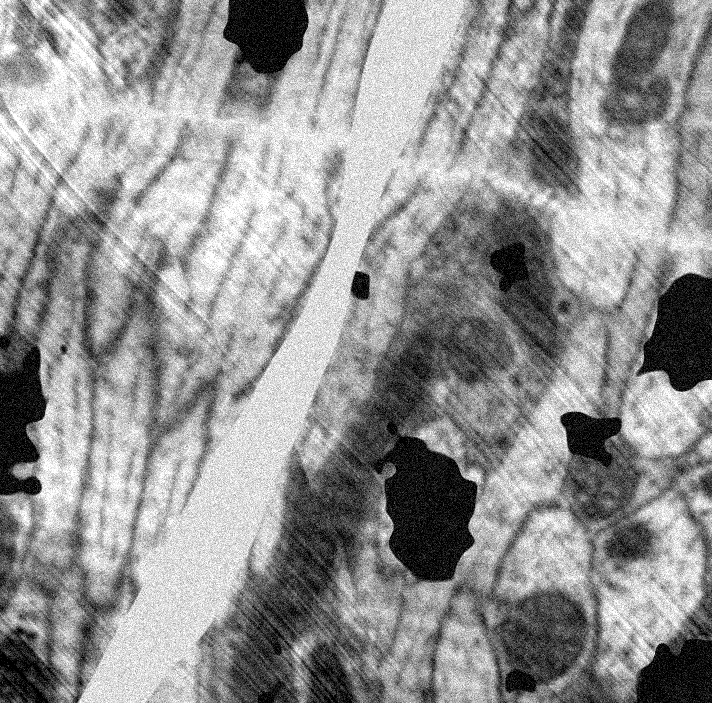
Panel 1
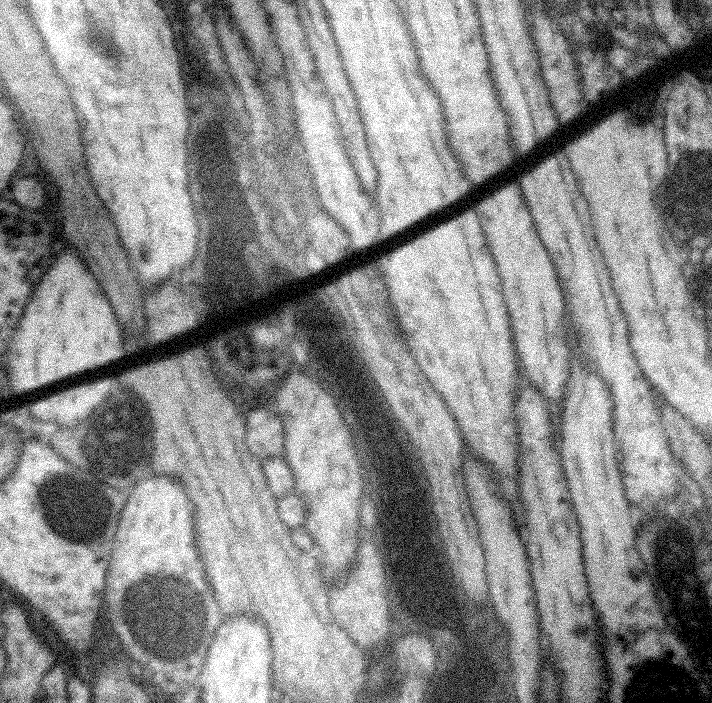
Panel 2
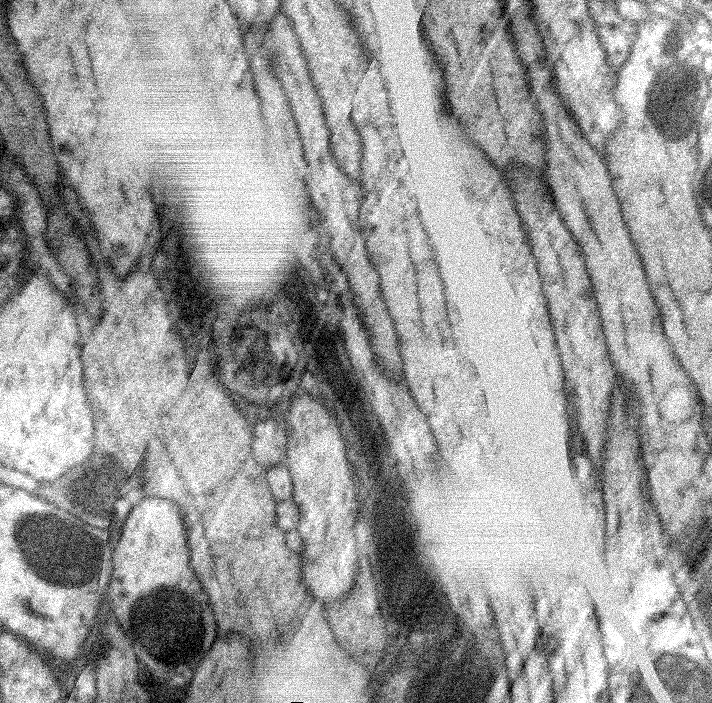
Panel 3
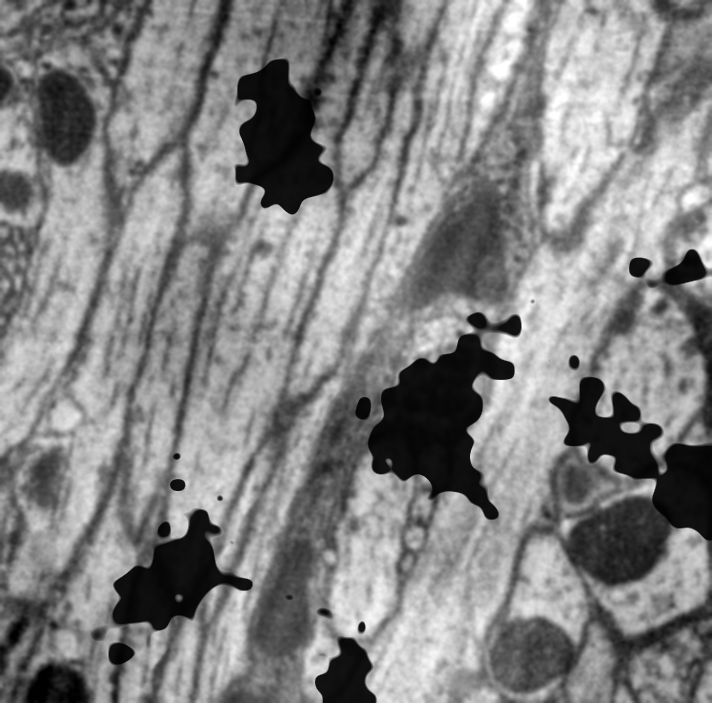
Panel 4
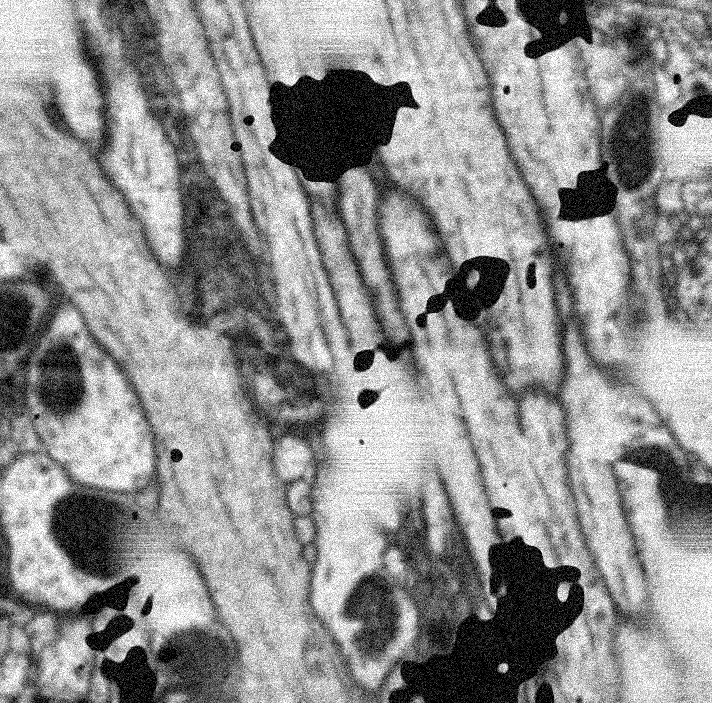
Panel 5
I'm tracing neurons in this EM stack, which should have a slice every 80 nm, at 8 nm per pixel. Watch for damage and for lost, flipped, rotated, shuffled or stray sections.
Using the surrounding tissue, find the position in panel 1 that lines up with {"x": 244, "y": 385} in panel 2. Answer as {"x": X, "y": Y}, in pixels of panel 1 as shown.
{"x": 492, "y": 441}

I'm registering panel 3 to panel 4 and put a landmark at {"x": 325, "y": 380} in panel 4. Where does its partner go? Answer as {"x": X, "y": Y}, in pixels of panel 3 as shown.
{"x": 377, "y": 386}

